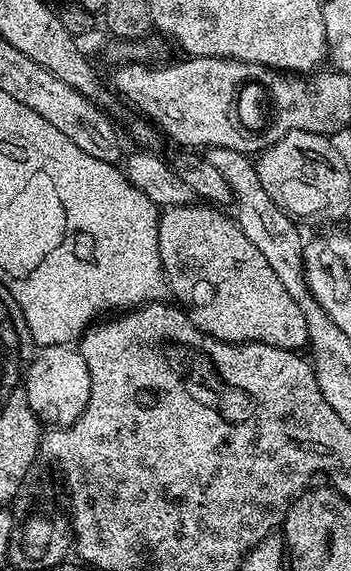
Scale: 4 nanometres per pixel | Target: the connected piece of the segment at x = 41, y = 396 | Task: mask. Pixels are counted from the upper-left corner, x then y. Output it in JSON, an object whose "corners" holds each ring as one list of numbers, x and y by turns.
{"corners":[[63,343,43,345,32,359,25,374,25,398,37,418,59,428,69,426,86,408,90,394,90,374,79,349]]}

